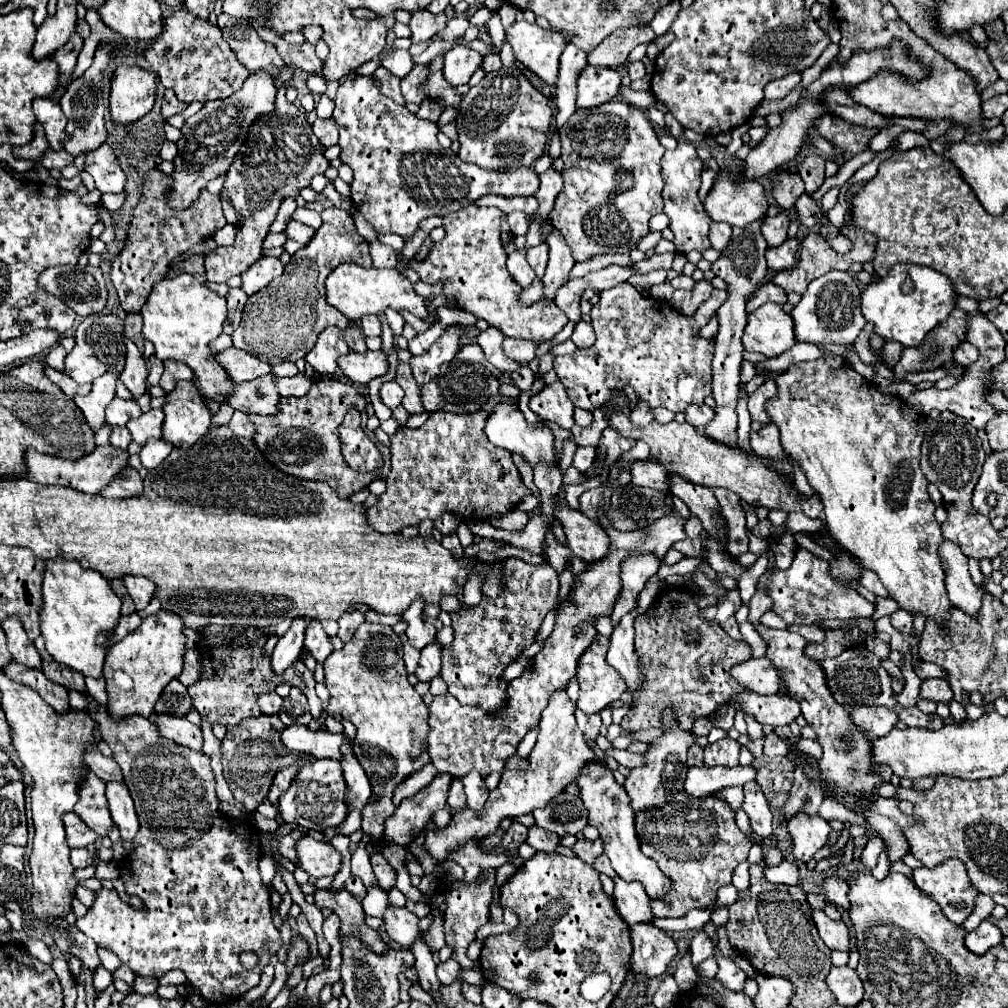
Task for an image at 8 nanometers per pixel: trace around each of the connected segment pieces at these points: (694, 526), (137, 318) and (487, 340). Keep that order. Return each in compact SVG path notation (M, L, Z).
M692 514L685 524L685 533L689 538L696 538L700 536L701 531L703 530L701 522L697 516Z
M139 312L127 314L127 318L125 318L125 336L127 336L131 342L135 342L139 350L143 350L145 338L143 338L143 334L141 334L141 314L139 314Z
M489 326L485 332L481 332L477 336L477 344L483 348L485 358L495 368L499 368L503 372L513 372L519 368L519 364L515 364L513 360L507 358L507 354L503 354L503 340L505 340L505 334L495 326Z

